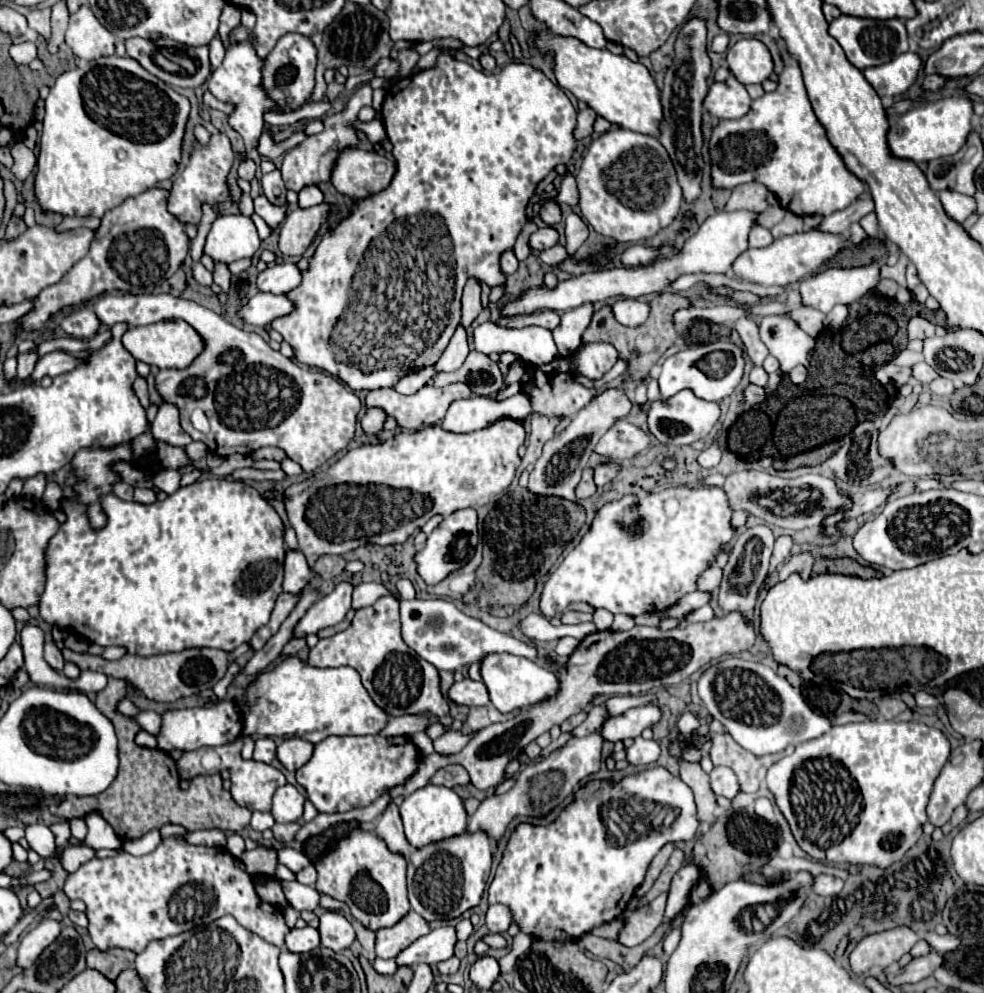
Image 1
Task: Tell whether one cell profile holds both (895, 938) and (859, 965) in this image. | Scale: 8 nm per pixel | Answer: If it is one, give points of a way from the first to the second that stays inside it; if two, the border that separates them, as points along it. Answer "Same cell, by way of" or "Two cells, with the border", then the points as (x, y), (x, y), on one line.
Same cell, by way of (875, 947)

